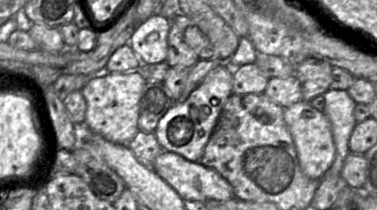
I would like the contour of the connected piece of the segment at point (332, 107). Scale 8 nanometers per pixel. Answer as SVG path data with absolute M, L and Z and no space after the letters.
M328 89L324 94L324 114L331 123L336 156L332 166L323 177L338 176L349 151L349 139L356 125L354 109L356 103L347 90Z

